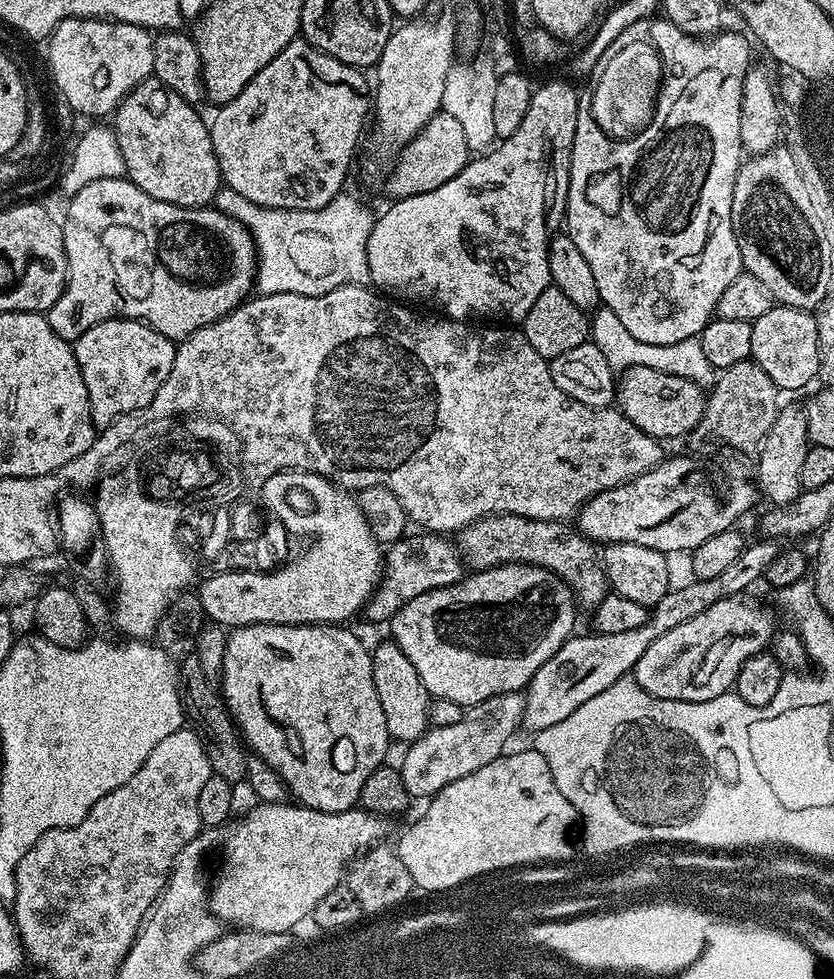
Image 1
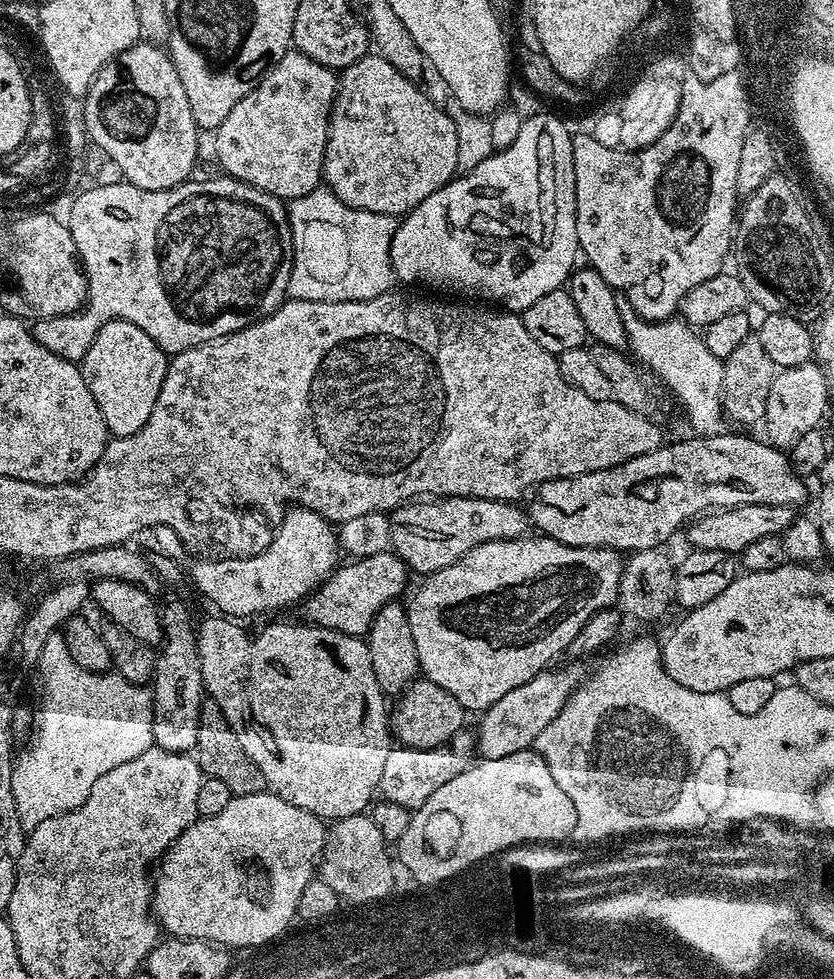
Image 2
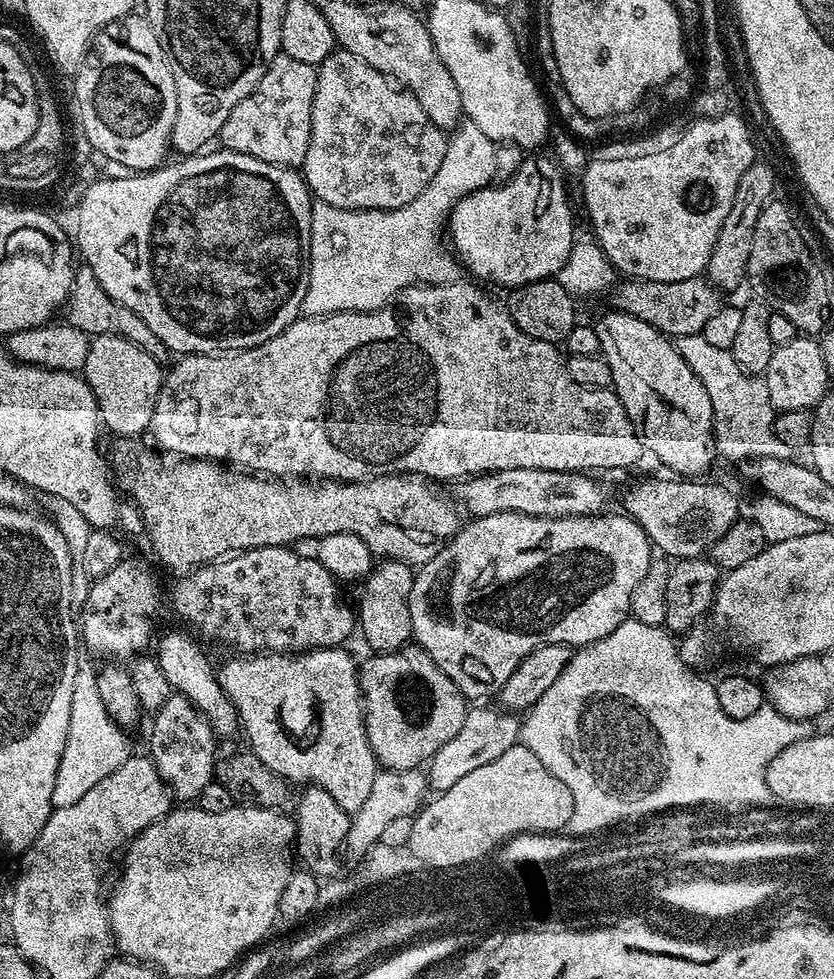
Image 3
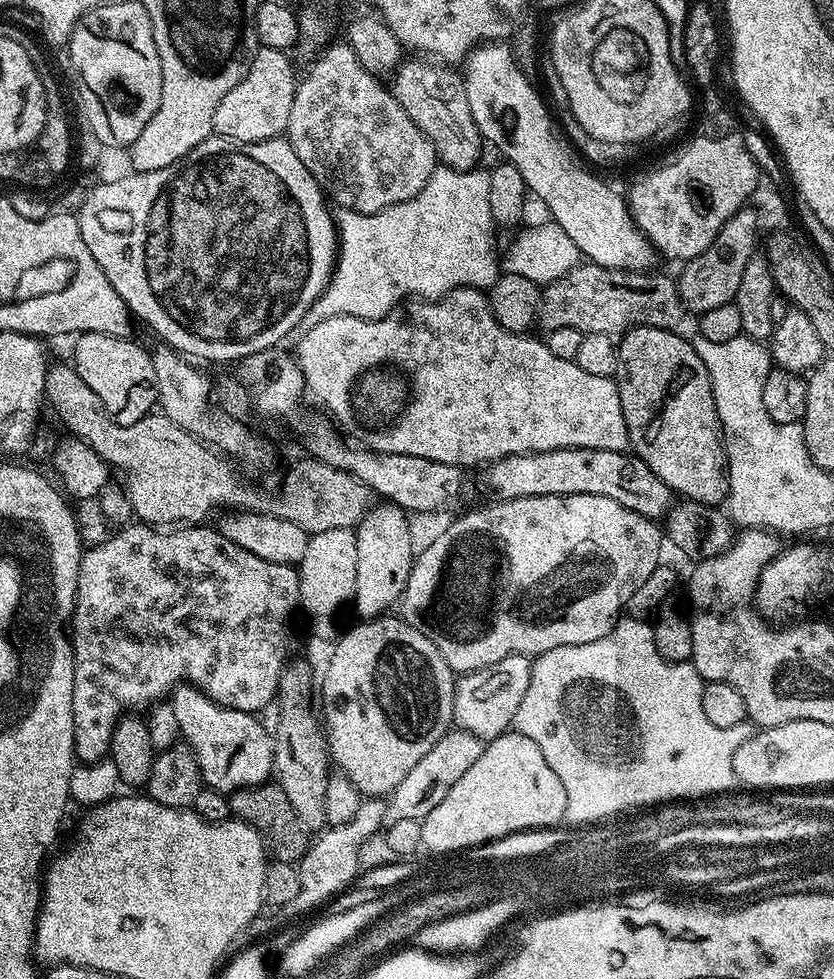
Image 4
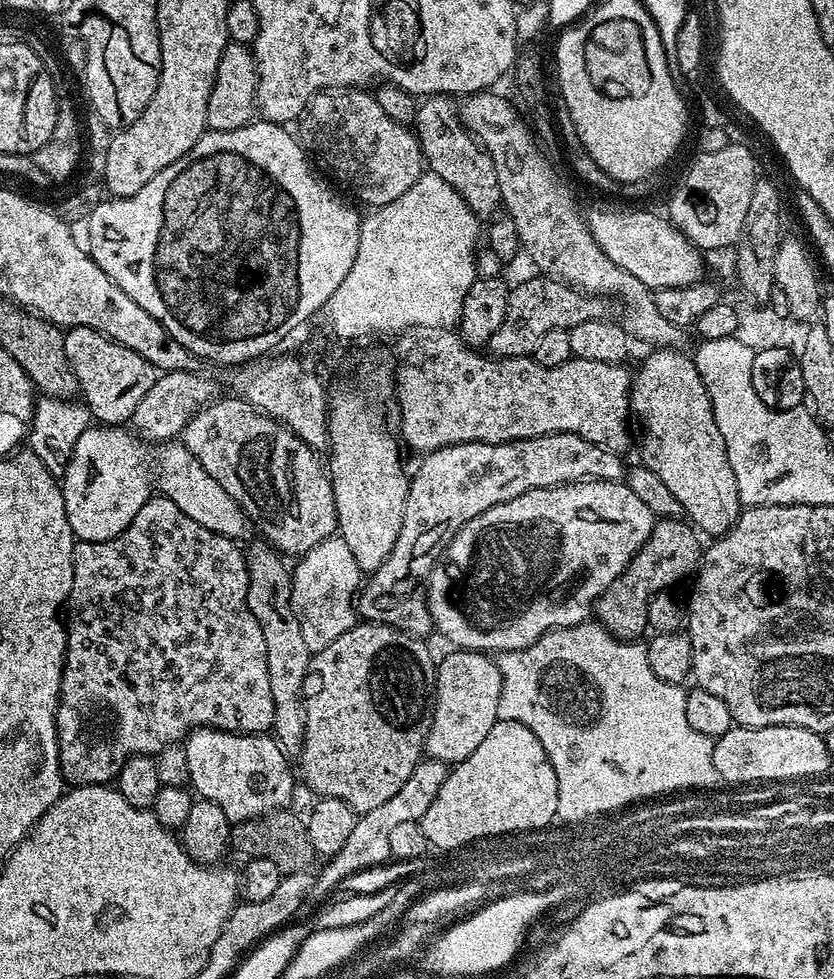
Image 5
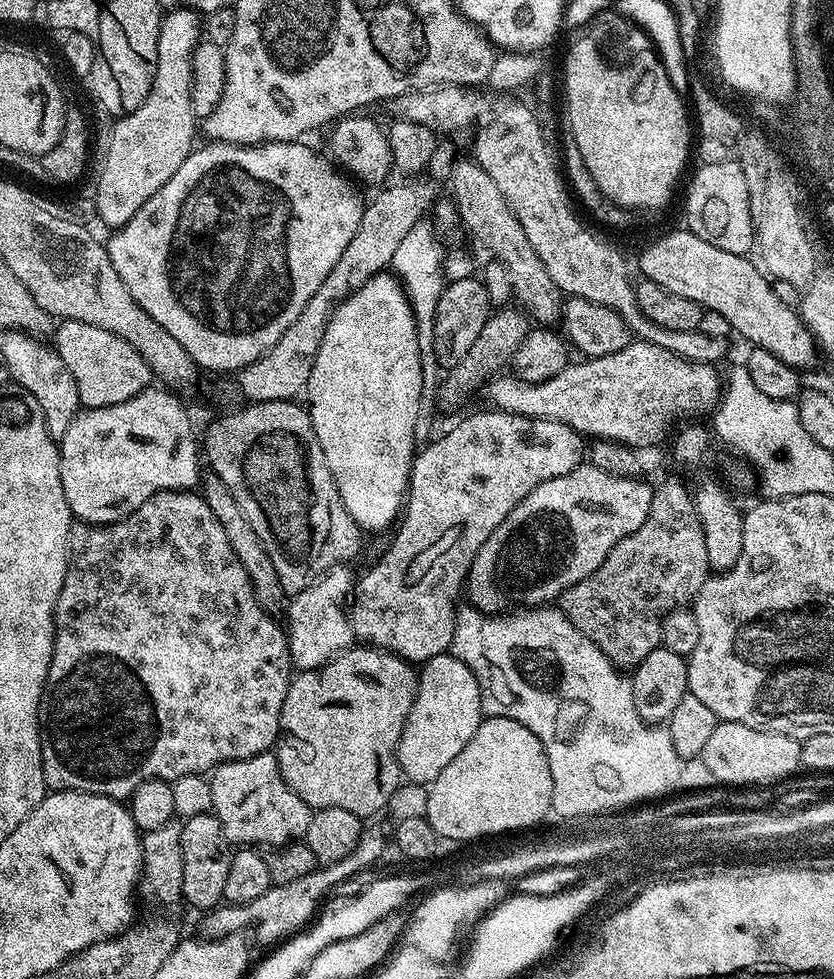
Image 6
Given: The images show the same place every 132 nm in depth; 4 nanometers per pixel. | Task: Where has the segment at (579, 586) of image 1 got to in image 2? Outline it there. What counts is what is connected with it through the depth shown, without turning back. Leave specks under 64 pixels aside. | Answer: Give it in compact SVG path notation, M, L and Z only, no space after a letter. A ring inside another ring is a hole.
M445 496L401 504L390 519L393 523L391 551L413 573L423 574L454 566L458 558L470 554L474 546L482 546L482 542L513 540L530 528L527 511L519 503L473 496Z

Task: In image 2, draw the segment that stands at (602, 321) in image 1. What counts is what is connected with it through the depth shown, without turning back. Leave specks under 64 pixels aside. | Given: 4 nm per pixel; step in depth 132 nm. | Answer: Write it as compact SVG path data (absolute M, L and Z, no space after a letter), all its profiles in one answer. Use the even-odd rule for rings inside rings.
M616 296L618 314L624 323L624 335L631 355L652 373L657 381L664 380L663 387L680 399L682 407L688 411L692 432L698 436L718 436L725 431L726 417L723 402L723 366L706 346L703 335L693 330L679 318L671 320L643 320L628 304L625 296Z

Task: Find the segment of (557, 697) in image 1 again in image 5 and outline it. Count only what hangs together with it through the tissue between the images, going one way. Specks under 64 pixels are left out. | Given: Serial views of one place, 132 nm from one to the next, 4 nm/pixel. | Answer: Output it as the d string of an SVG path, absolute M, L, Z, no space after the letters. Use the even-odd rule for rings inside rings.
M421 759L414 774L410 774L410 778L406 778L402 790L398 790L398 794L394 794L394 798L382 802L382 806L378 806L374 810L357 815L354 831L342 846L342 850L338 850L338 854L330 857L325 863L328 865L320 873L315 873L310 893L311 899L323 901L325 898L331 897L341 887L343 880L350 875L388 864L392 860L390 833L402 822L420 821L423 818L426 810L430 810L430 802L434 802L434 798L438 798L438 790L442 790L442 782L446 782L449 771L449 765L443 764L441 760Z

